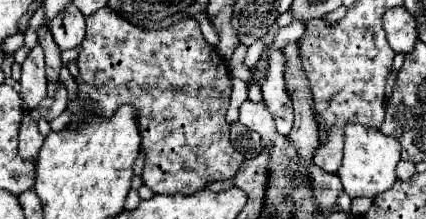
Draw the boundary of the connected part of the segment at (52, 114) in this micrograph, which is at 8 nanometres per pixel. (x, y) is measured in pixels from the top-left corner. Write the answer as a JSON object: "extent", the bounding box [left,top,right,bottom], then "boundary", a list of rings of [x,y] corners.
{"extent":[47,81,67,121],"boundary":[[[57,81],[57,91],[55,91],[55,101],[53,101],[53,107],[49,109],[47,113],[47,121],[59,117],[67,107],[67,89],[65,89],[65,83]]]}

